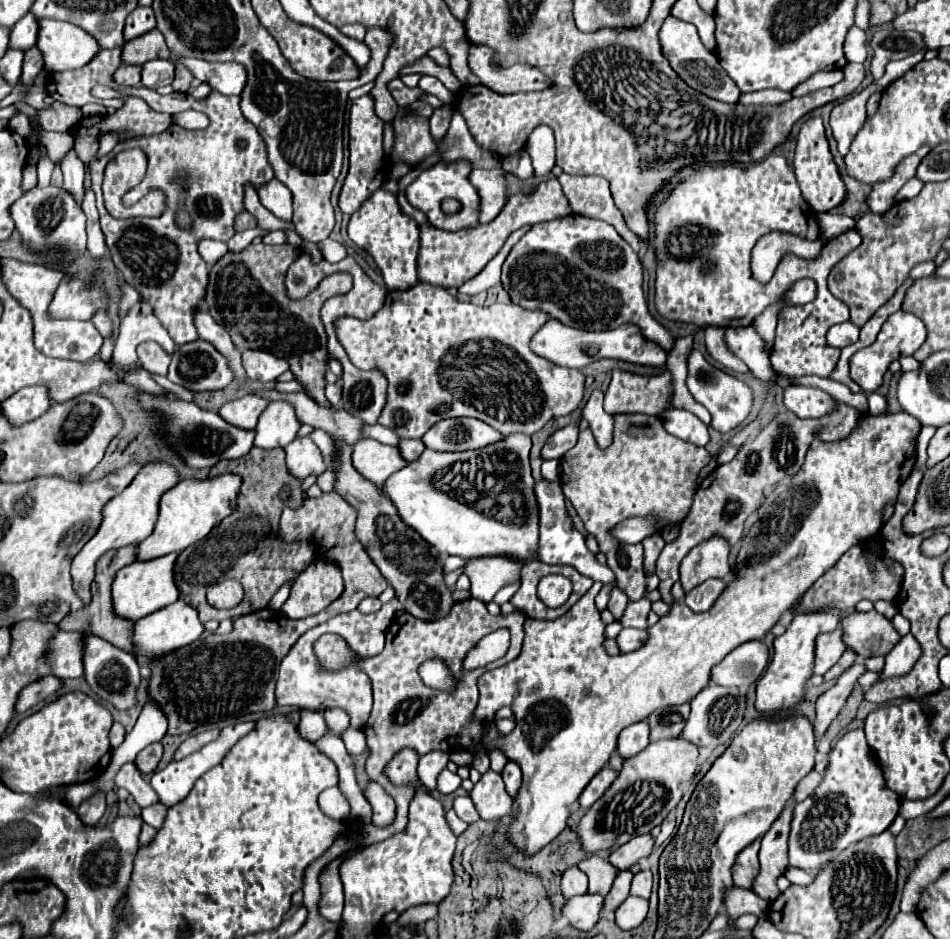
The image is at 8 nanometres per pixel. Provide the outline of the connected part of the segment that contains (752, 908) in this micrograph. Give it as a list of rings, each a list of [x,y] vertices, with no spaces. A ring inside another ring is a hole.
[[[734,886],[732,890],[726,892],[726,902],[724,902],[724,908],[728,912],[728,916],[732,920],[736,920],[738,916],[742,914],[748,914],[748,912],[754,912],[756,916],[764,916],[766,910],[768,910],[768,902],[758,898],[754,892],[750,890],[742,890],[738,886]]]

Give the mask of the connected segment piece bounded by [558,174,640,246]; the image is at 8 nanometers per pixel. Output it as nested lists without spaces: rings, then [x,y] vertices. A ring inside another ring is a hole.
[[[562,174],[558,180],[560,180],[562,190],[568,196],[570,206],[576,214],[604,220],[610,226],[614,226],[616,232],[630,246],[640,244],[638,236],[626,226],[624,216],[614,206],[614,200],[612,200],[610,190],[608,190],[608,182],[602,176],[568,176],[568,174]]]

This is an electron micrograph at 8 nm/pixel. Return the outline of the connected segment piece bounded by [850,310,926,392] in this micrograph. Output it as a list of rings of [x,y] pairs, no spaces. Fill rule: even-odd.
[[[900,310],[898,314],[892,314],[884,322],[884,326],[882,326],[876,342],[872,346],[868,346],[868,348],[858,350],[850,358],[850,378],[864,392],[874,392],[876,388],[882,386],[882,380],[884,380],[884,374],[886,374],[890,362],[898,360],[900,356],[912,356],[922,346],[924,340],[926,340],[926,326],[924,326],[924,322],[918,316],[914,316],[910,312],[904,312],[904,310]]]

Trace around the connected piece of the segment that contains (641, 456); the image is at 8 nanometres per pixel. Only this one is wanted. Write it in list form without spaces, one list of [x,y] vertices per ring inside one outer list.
[[[614,414],[614,440],[608,448],[598,448],[598,444],[594,442],[592,430],[582,430],[578,444],[568,450],[562,458],[560,458],[560,482],[562,482],[562,490],[564,496],[572,502],[574,510],[578,512],[578,516],[584,522],[584,528],[588,530],[588,534],[592,534],[598,540],[600,552],[608,558],[608,566],[610,570],[616,574],[618,578],[618,586],[626,592],[626,596],[630,600],[640,600],[646,592],[646,576],[642,572],[642,546],[630,546],[630,544],[622,544],[612,536],[612,528],[626,520],[632,518],[636,514],[650,514],[650,512],[658,512],[664,514],[666,508],[670,506],[672,518],[684,518],[692,506],[694,494],[698,490],[698,474],[700,470],[712,460],[710,452],[706,448],[694,446],[690,442],[684,442],[672,434],[668,434],[664,430],[664,424],[658,416],[646,416],[646,414]]]

